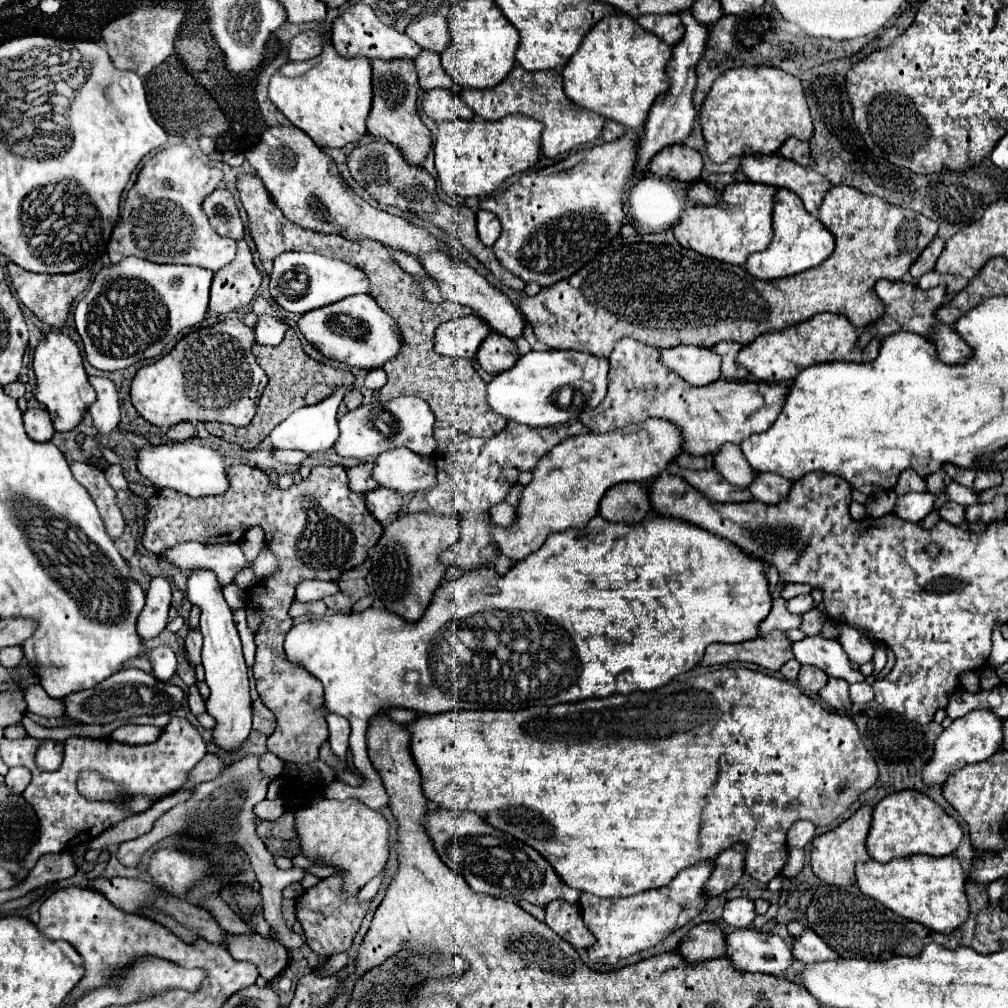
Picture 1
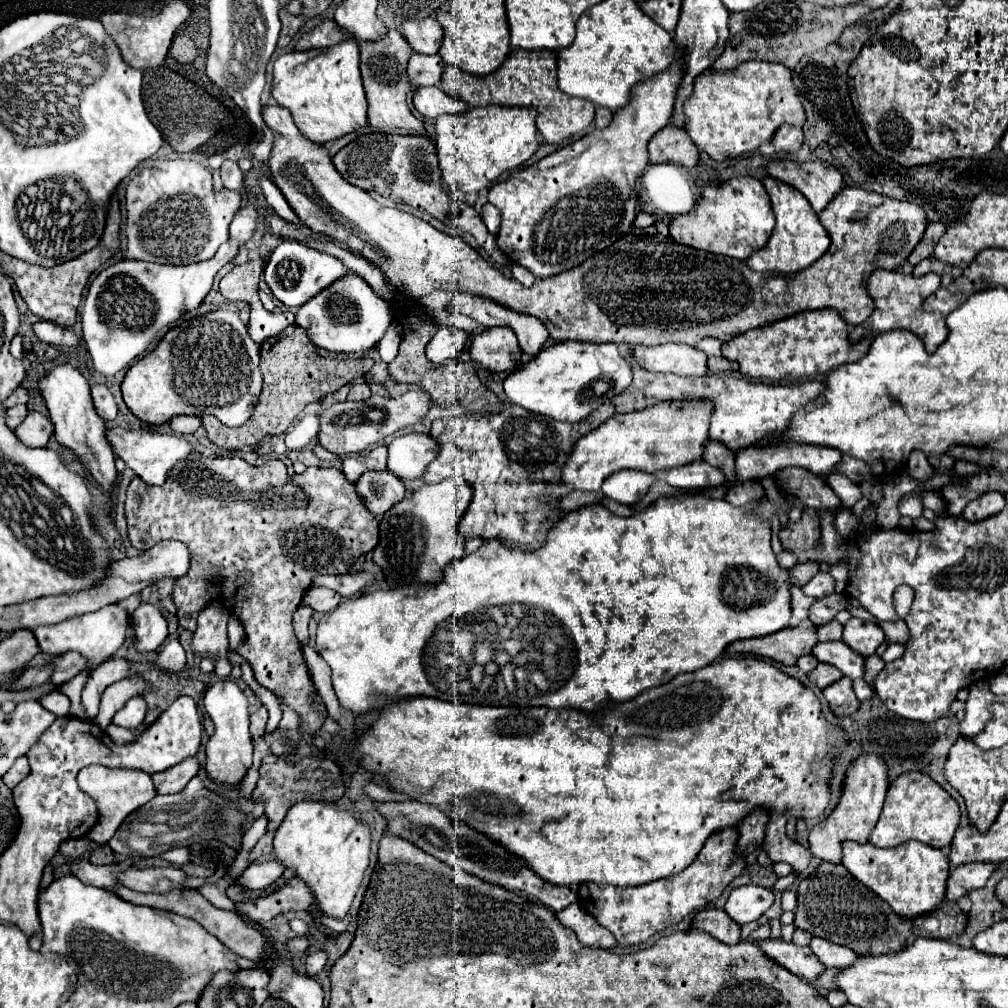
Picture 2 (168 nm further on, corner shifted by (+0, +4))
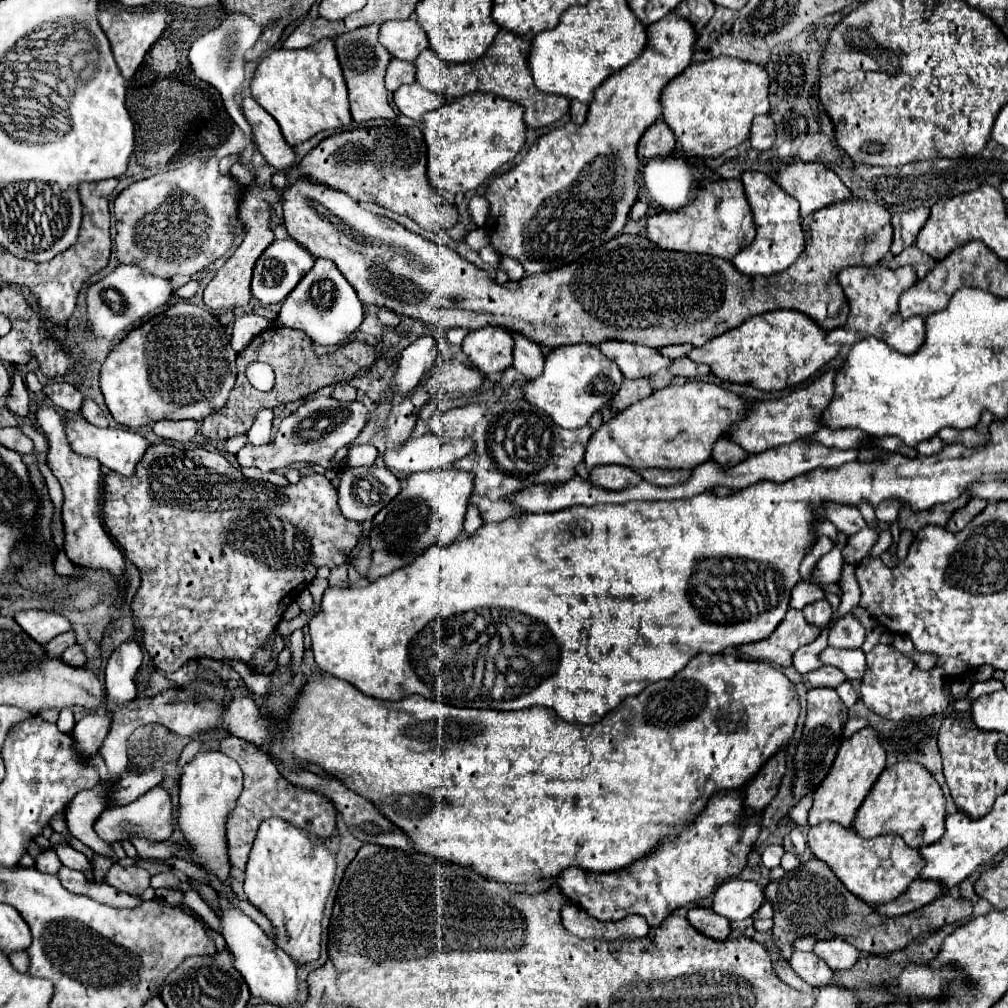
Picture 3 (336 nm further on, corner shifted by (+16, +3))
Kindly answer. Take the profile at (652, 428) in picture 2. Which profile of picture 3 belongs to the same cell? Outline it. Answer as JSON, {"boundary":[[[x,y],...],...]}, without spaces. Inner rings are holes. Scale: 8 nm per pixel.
{"boundary":[[[690,381],[684,385],[668,385],[658,389],[646,399],[626,407],[608,423],[602,423],[600,429],[592,435],[592,441],[586,449],[586,465],[588,469],[606,463],[628,465],[632,469],[646,469],[646,467],[660,467],[660,469],[694,469],[706,463],[712,457],[714,443],[728,433],[728,429],[742,421],[750,411],[750,403],[746,397],[724,389],[718,383],[710,381]]]}

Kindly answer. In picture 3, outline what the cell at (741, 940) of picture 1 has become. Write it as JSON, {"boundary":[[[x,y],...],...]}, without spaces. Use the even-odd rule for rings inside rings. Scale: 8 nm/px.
{"boundary":[[[794,951],[790,957],[790,963],[794,967],[794,971],[814,989],[820,989],[824,985],[828,985],[834,977],[834,971],[824,965],[824,961],[820,957],[816,957],[814,953],[804,953],[804,951]]]}

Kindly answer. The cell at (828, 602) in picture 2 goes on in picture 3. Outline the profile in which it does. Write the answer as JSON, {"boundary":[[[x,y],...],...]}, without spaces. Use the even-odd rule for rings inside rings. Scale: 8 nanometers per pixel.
{"boundary":[[[826,599],[816,601],[812,605],[806,605],[802,611],[804,611],[806,621],[812,625],[818,625],[818,627],[826,627],[830,623],[830,617],[832,617],[832,607]]]}

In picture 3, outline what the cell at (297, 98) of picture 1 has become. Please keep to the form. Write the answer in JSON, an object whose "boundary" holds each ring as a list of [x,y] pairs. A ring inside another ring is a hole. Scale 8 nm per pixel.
{"boundary":[[[322,39],[314,43],[312,47],[298,49],[298,51],[288,51],[288,49],[272,51],[258,63],[254,77],[250,81],[250,91],[252,91],[252,97],[278,121],[286,143],[292,147],[296,147],[298,143],[304,143],[306,139],[314,137],[316,133],[324,129],[342,129],[352,123],[346,81],[342,77],[342,69],[340,69],[332,39]]]}

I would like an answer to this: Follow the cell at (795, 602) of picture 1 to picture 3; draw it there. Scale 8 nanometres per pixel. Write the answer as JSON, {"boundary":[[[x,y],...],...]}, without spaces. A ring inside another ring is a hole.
{"boundary":[[[840,533],[840,545],[836,545],[832,551],[828,551],[818,563],[816,563],[816,569],[814,569],[814,583],[838,583],[840,581],[840,575],[842,575],[842,565],[844,565],[844,559],[842,559],[842,547],[846,543],[848,537],[844,537],[844,533]]]}

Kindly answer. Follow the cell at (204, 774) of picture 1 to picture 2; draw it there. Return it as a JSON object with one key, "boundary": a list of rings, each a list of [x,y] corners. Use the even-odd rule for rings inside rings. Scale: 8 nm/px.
{"boundary":[[[188,758],[184,764],[176,764],[176,768],[168,768],[168,772],[158,772],[152,776],[156,792],[160,794],[176,794],[184,790],[184,786],[198,774],[200,762],[198,758]]]}

